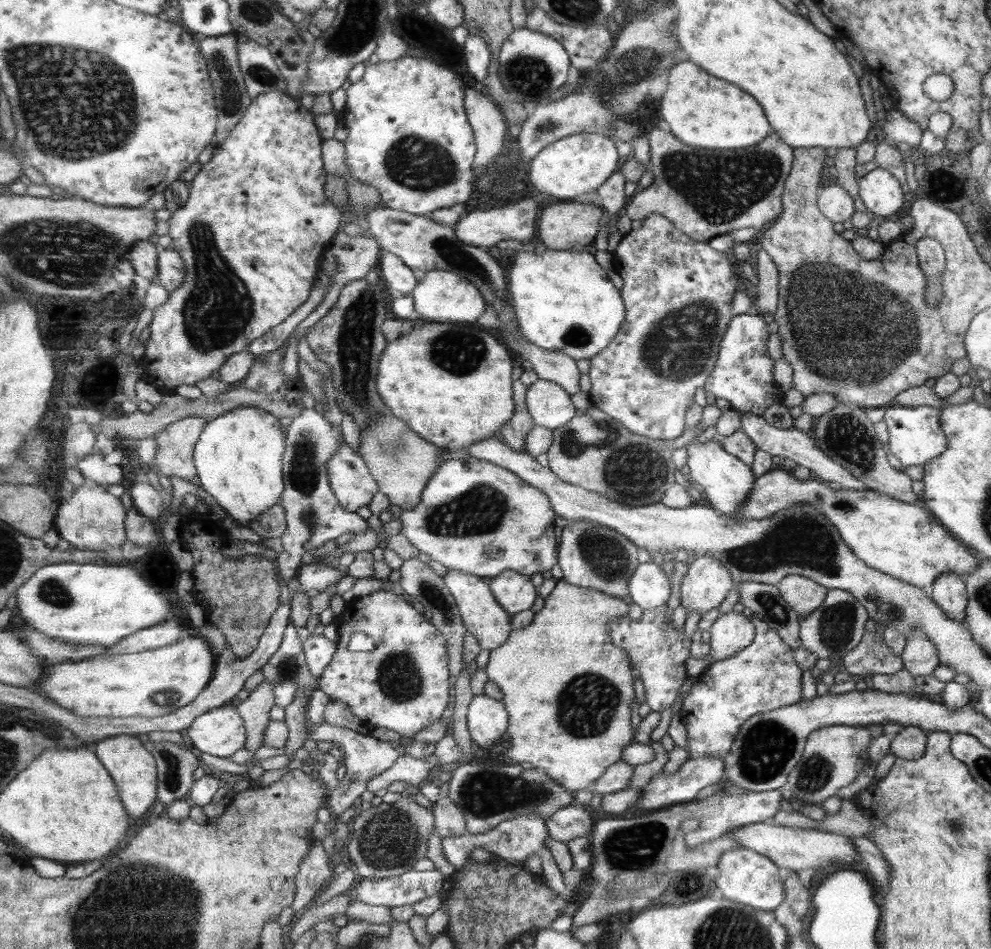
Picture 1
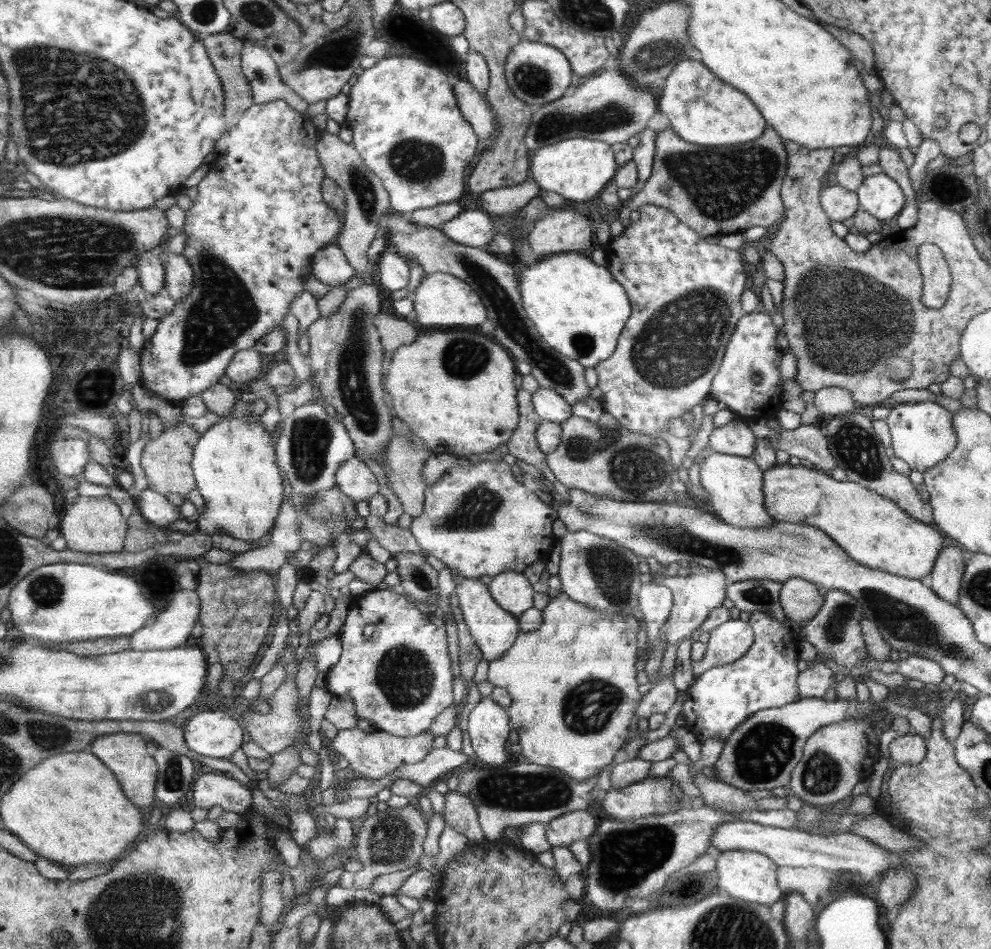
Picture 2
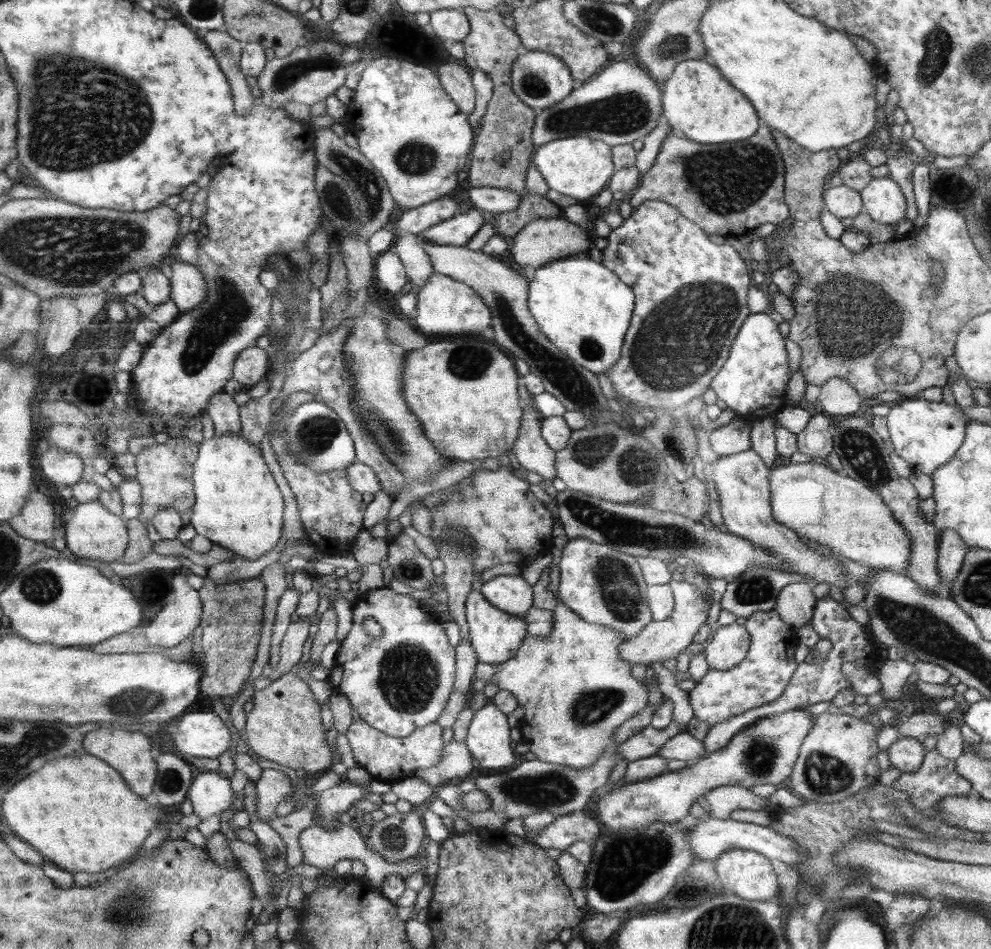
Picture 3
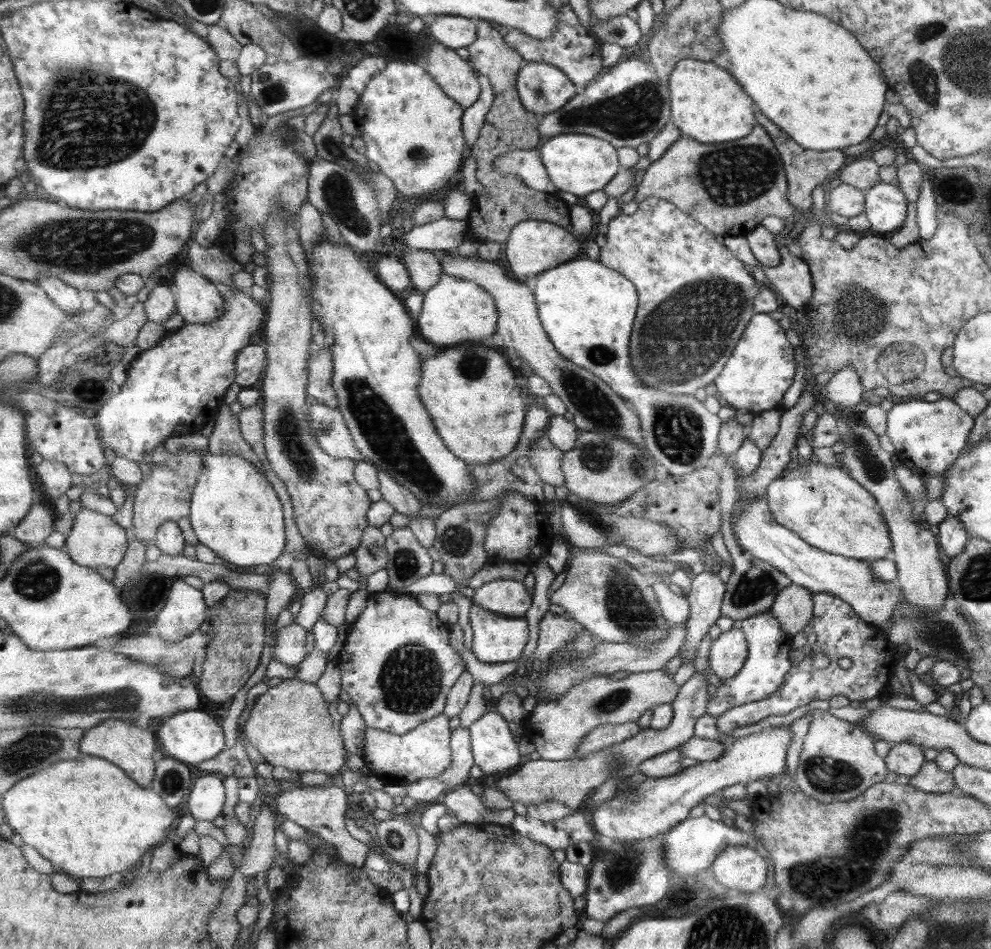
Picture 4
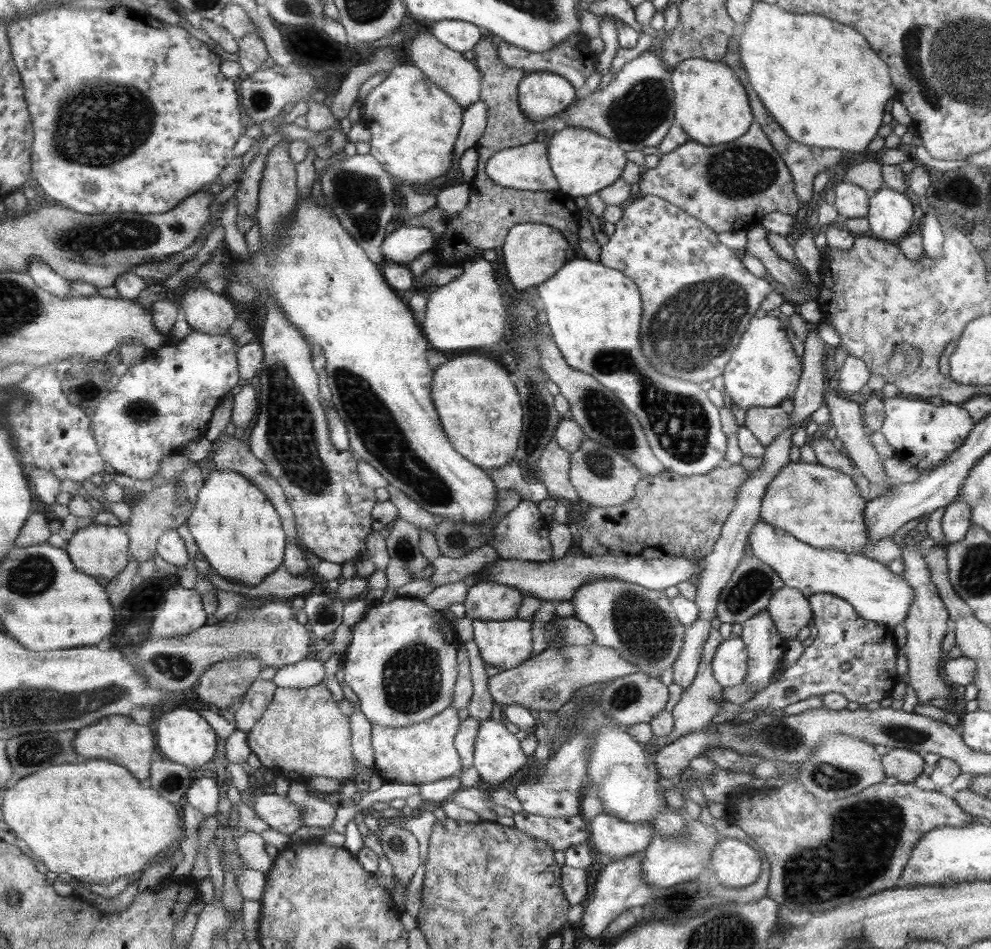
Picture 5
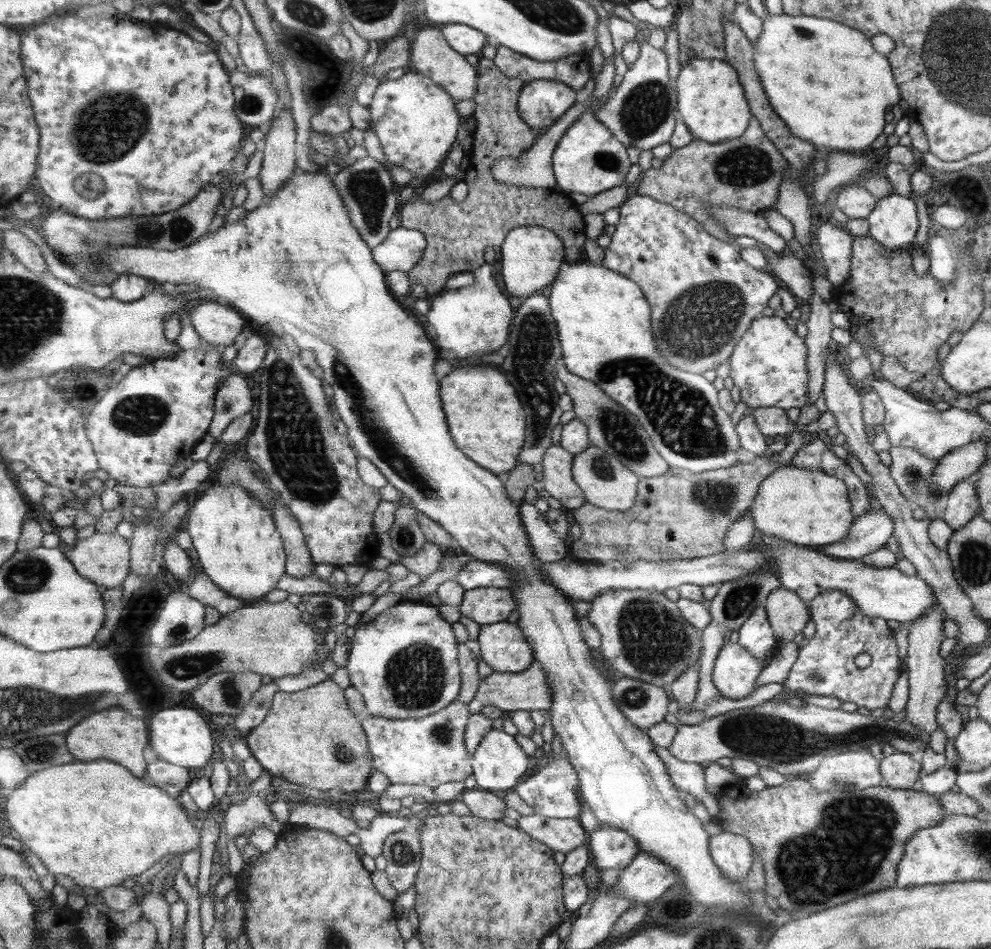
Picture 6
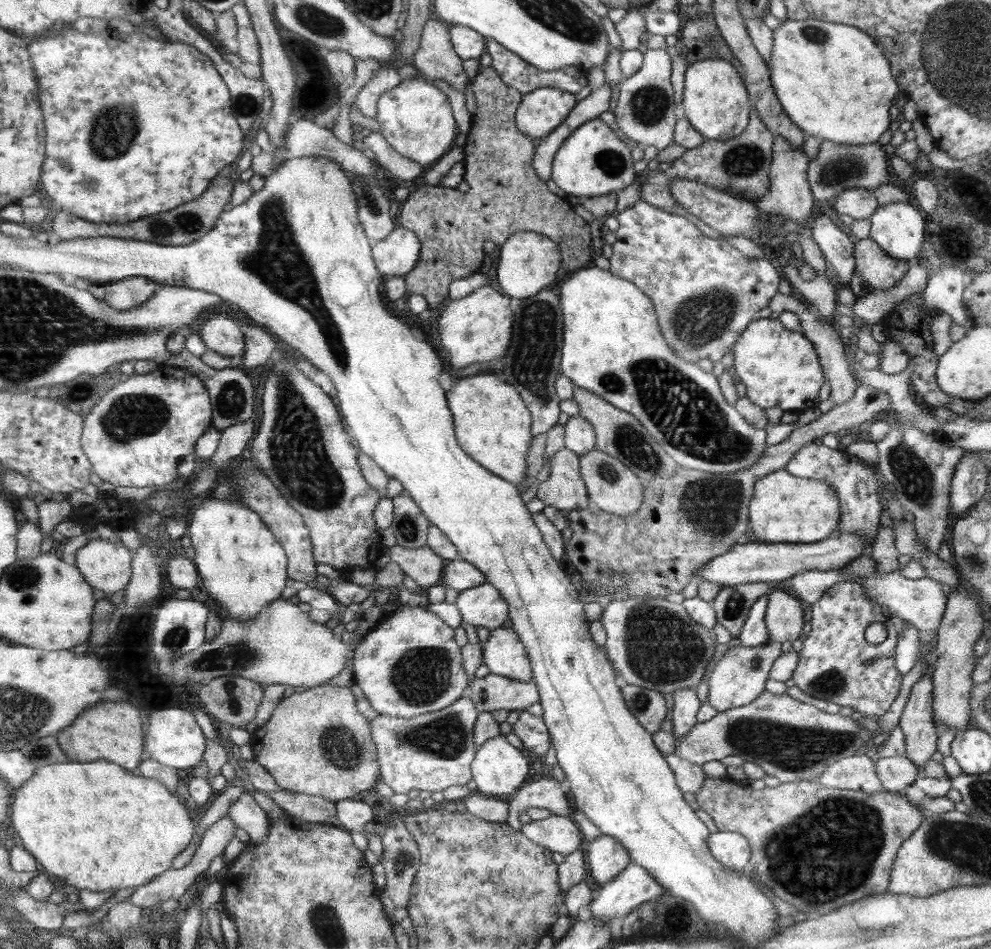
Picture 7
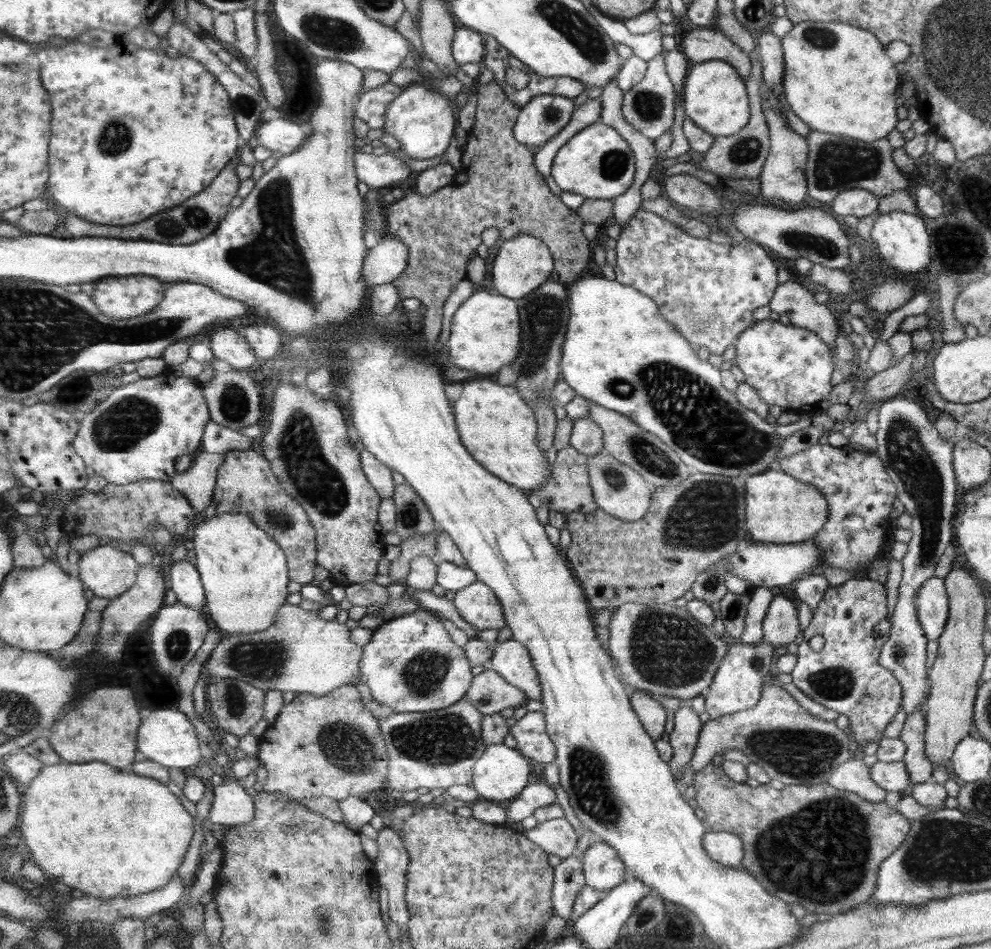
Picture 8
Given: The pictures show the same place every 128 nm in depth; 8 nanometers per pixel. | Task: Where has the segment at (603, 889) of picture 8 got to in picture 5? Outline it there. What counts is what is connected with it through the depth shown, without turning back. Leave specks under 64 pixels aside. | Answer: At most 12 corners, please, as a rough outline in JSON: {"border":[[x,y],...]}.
{"border":[[604,812],[588,843],[611,861],[641,853],[656,832]]}

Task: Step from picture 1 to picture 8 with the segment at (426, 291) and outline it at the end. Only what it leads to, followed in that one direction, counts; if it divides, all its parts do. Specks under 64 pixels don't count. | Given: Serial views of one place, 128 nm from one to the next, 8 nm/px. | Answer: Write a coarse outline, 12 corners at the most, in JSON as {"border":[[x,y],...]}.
{"border":[[474,292],[452,316],[453,364],[493,375],[520,353],[513,298]]}

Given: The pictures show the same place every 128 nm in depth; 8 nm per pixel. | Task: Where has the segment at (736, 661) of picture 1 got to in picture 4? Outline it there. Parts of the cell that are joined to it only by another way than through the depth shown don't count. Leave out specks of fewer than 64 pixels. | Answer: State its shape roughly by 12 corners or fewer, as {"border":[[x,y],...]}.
{"border":[[771,611],[742,621],[745,663],[706,714],[770,698],[792,668],[793,637]]}

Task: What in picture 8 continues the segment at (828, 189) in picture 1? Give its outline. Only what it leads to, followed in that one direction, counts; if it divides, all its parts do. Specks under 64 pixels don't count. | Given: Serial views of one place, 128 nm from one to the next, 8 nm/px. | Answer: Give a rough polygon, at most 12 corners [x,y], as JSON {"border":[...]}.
{"border":[[843,190],[833,200],[833,213],[858,219],[878,210],[875,194]]}

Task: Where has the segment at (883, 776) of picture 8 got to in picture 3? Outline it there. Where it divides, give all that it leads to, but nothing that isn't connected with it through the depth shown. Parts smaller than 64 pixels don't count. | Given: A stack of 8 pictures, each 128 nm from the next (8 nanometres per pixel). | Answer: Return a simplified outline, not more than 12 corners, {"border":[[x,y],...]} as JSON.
{"border":[[898,738],[887,752],[892,767],[916,772],[927,754],[919,740]]}

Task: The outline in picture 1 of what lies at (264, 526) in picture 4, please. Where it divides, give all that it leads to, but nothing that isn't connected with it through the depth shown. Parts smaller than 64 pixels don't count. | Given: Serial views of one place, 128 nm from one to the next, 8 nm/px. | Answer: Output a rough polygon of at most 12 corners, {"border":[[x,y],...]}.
{"border":[[264,408],[208,420],[193,461],[230,528],[281,502],[285,433]]}

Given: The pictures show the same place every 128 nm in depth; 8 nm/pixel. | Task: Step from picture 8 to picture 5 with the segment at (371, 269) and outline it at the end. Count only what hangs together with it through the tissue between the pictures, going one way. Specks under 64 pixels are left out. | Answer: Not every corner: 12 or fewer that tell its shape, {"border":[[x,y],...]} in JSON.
{"border":[[404,225],[385,238],[386,260],[407,266],[431,251],[430,229]]}

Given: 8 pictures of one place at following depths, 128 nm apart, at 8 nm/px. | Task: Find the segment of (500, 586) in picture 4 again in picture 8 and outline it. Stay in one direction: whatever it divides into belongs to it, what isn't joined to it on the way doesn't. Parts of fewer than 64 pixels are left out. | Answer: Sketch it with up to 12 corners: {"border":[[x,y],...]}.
{"border":[[477,580],[457,590],[459,615],[478,631],[506,626],[498,597]]}

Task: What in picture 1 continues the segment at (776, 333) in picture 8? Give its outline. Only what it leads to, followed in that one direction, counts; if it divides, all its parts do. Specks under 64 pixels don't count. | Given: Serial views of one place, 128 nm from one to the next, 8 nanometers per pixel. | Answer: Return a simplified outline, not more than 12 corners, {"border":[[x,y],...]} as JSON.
{"border":[[735,314],[705,390],[763,416],[784,392],[768,324]]}

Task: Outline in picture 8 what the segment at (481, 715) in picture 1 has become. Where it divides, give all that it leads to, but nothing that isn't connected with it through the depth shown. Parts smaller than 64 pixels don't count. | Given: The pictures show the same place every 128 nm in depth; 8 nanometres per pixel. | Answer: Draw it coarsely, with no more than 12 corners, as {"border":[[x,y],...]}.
{"border":[[504,743],[474,763],[481,800],[512,800],[528,784],[528,760]]}

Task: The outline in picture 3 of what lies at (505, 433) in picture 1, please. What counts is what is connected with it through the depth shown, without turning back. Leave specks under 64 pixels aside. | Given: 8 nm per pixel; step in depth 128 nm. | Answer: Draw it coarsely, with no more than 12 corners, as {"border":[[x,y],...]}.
{"border":[[524,407],[514,465],[554,479],[556,451],[542,438],[540,411]]}

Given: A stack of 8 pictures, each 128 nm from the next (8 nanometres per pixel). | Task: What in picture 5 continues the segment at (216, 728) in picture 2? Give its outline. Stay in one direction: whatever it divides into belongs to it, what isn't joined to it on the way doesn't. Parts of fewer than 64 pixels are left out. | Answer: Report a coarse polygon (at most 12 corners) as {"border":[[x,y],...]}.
{"border":[[194,710],[164,712],[153,729],[163,759],[193,771],[218,737]]}

